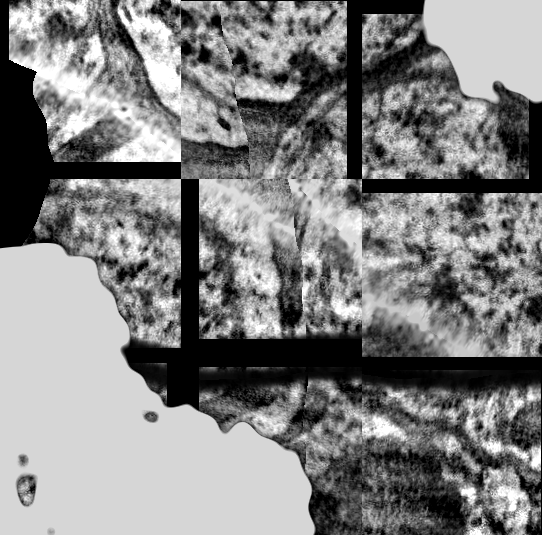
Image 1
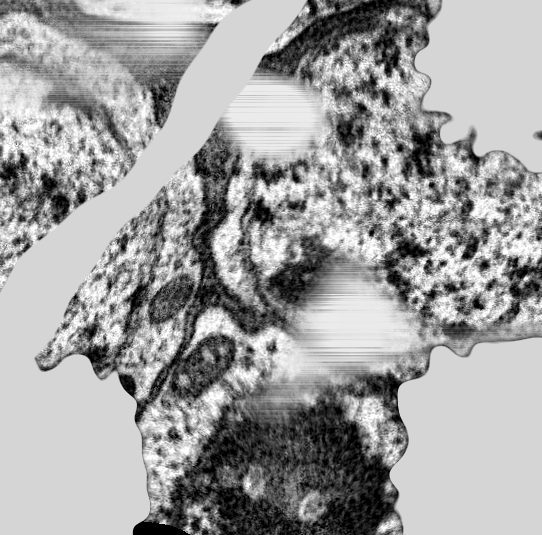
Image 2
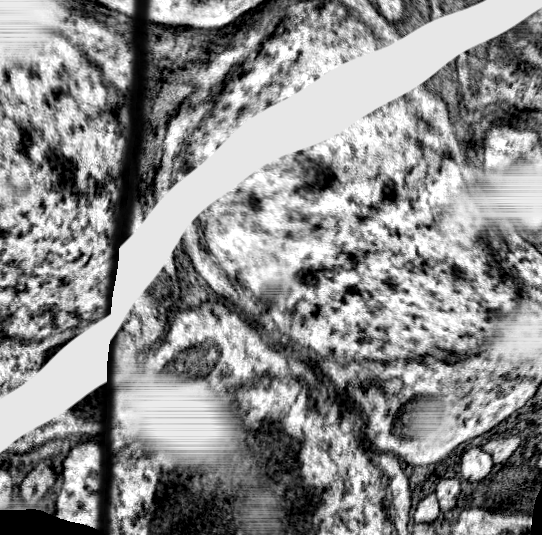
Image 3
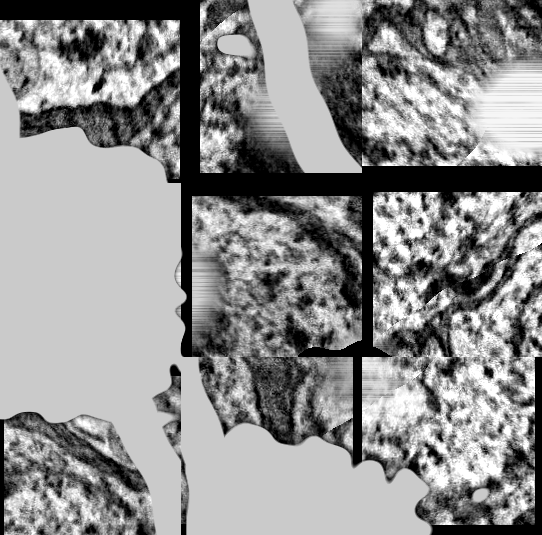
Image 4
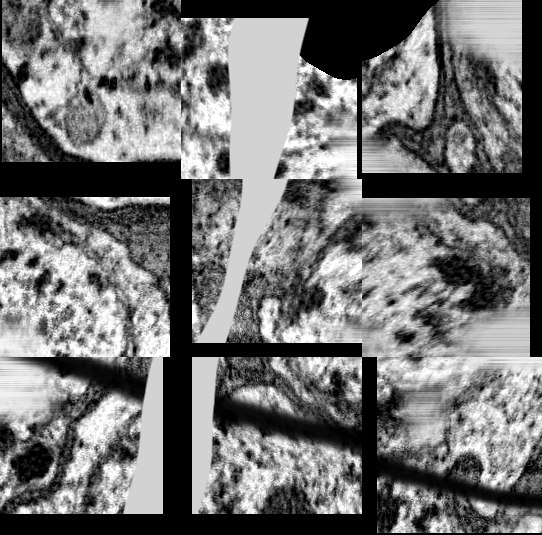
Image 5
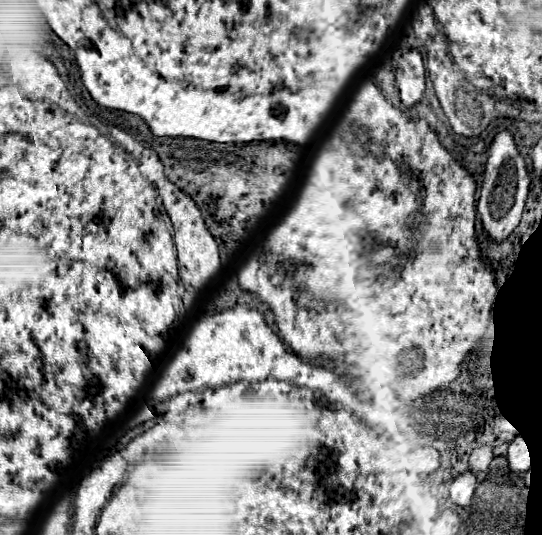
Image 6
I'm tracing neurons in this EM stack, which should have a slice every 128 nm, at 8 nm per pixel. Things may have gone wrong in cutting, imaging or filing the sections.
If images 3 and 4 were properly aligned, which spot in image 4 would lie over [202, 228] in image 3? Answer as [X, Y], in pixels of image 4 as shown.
[296, 414]

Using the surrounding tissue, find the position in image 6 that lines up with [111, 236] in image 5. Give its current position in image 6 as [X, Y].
[153, 152]

